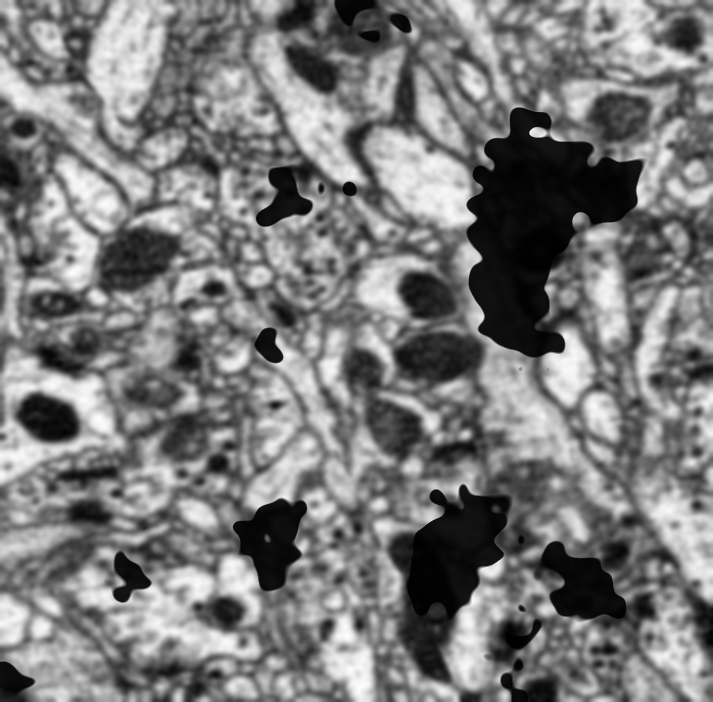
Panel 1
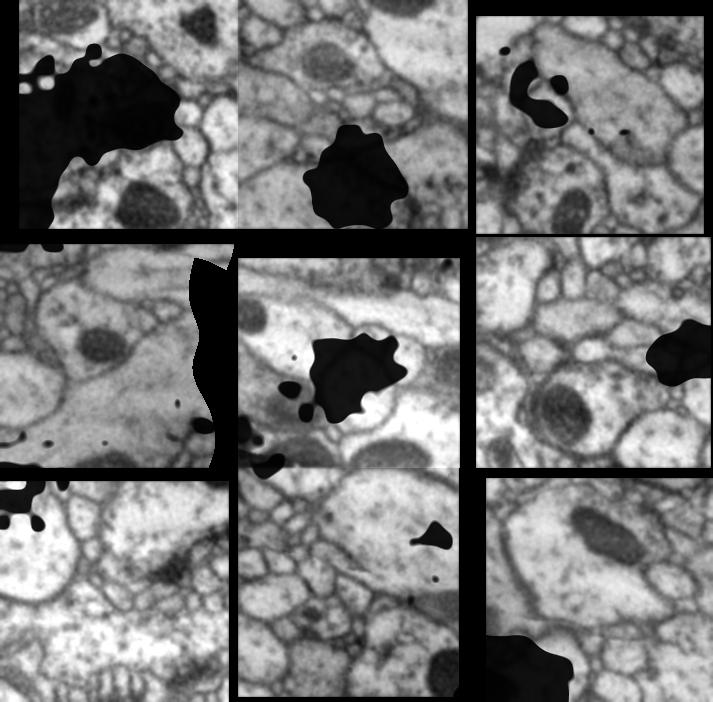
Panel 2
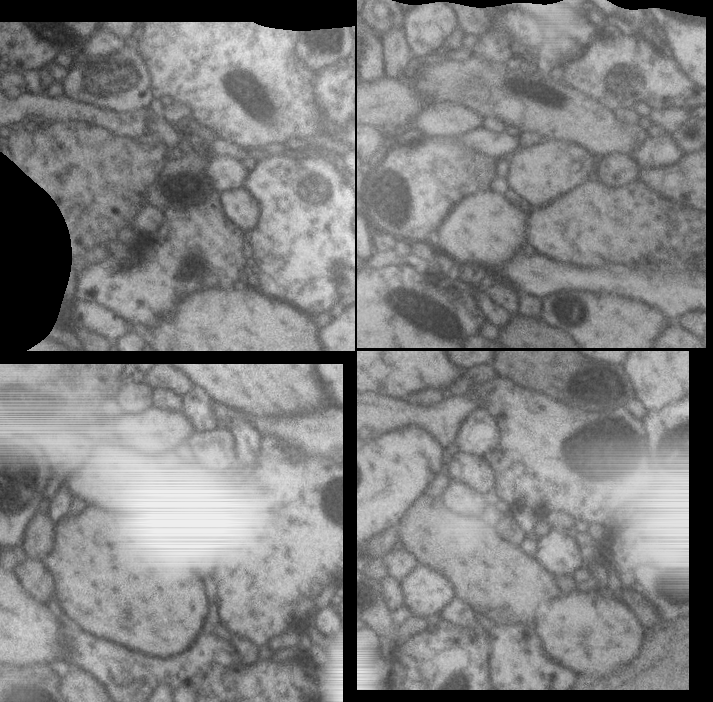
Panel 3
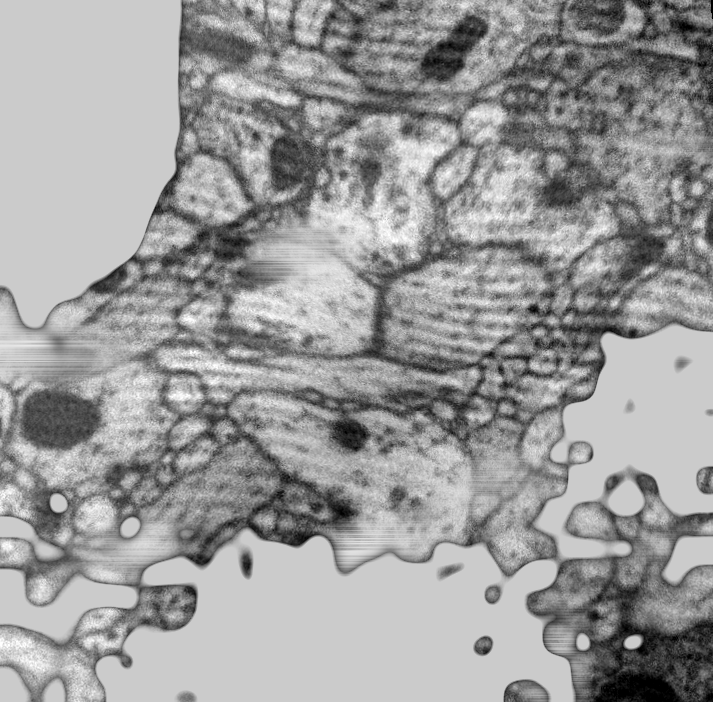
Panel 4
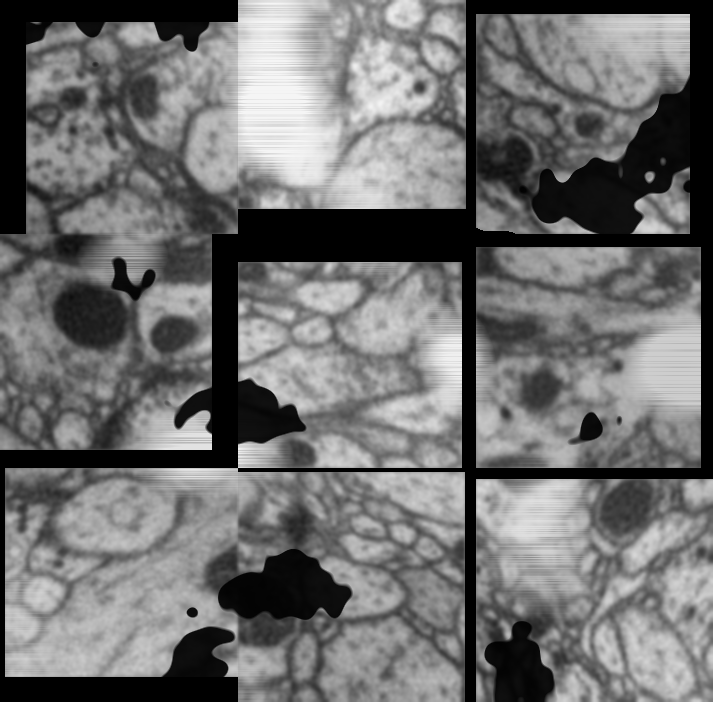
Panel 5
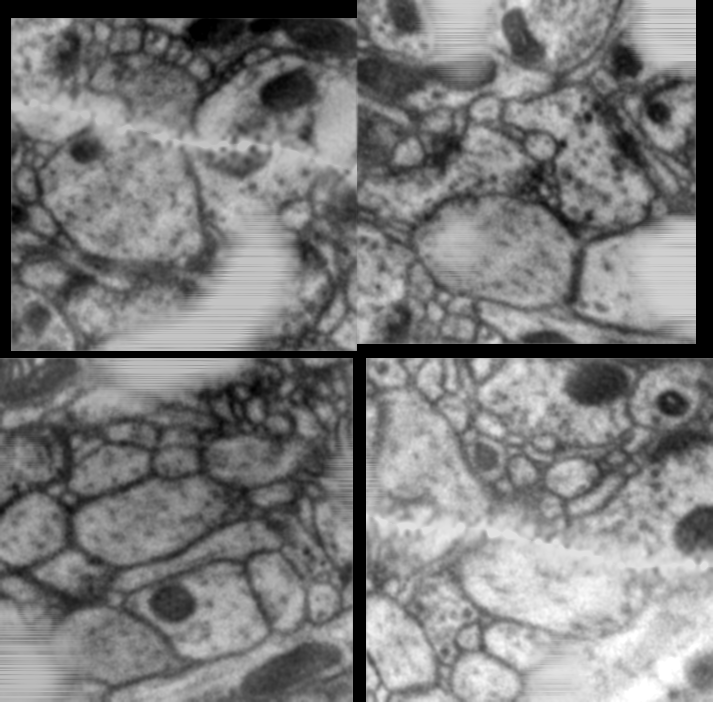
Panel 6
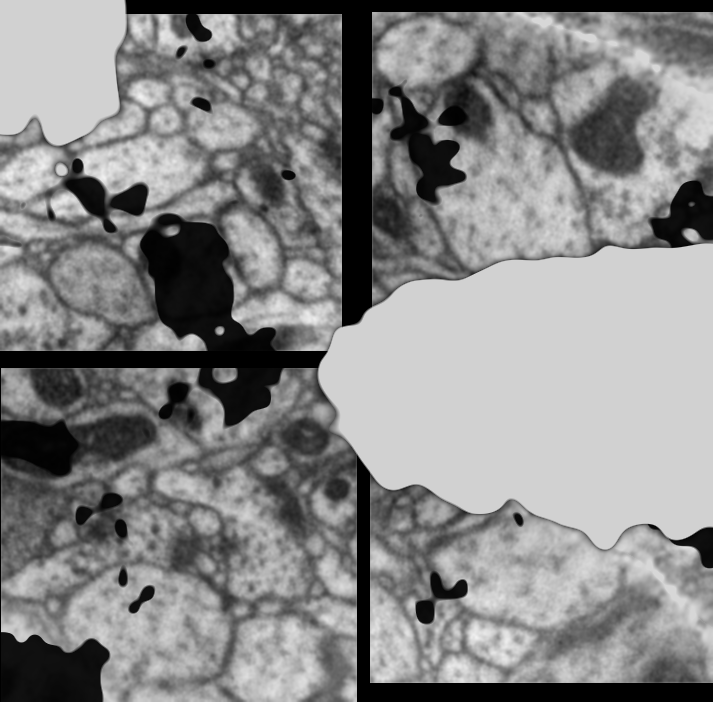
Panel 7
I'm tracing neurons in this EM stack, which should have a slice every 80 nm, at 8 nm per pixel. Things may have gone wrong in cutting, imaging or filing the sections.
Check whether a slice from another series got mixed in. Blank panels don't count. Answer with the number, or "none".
1

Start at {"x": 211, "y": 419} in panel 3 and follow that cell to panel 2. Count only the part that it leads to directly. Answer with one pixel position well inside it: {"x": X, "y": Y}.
{"x": 321, "y": 577}

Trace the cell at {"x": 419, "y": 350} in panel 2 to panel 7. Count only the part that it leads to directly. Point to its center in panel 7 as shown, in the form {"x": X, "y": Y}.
{"x": 304, "y": 280}

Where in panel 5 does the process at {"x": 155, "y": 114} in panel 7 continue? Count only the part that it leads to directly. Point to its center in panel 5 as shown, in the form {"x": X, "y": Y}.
{"x": 314, "y": 331}

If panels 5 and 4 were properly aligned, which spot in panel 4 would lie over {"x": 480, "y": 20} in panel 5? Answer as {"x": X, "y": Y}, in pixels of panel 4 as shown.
{"x": 647, "y": 559}

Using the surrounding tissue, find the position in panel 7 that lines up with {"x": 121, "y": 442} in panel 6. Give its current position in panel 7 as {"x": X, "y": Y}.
{"x": 127, "y": 99}

